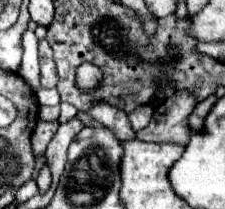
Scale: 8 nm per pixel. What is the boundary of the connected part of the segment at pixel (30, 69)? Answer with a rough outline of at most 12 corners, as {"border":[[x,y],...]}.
{"border":[[33,30],[23,34],[23,60],[19,76],[37,92],[39,56]]}

